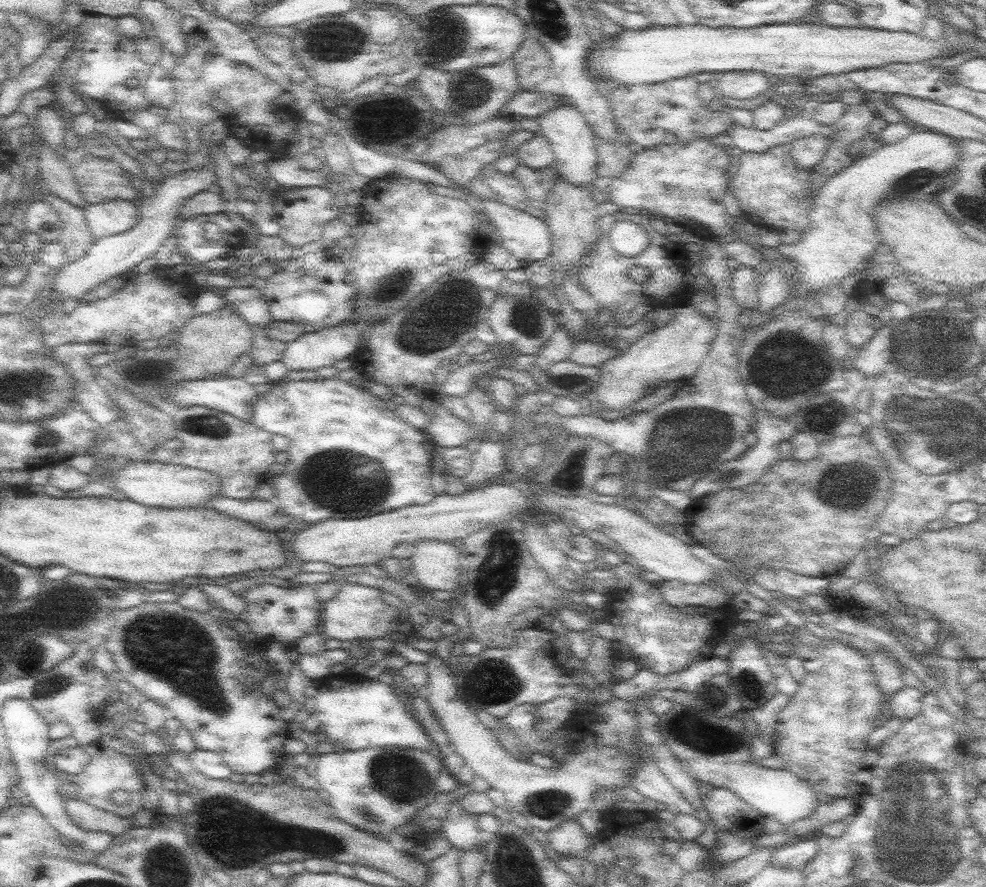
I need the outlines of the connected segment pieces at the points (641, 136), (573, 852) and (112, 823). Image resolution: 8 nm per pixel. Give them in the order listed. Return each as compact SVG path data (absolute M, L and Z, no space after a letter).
M683 76L658 84L621 84L608 94L608 98L622 135L628 142L648 149L660 144L682 144L700 138L712 139L722 135L735 124L730 113L712 110L696 88L698 82L694 76Z
M578 819L567 820L547 832L546 845L551 851L564 856L583 856L593 839L586 835Z
M69 795L65 805L72 820L88 832L107 832L116 837L126 834L134 825L131 817L122 818Z

